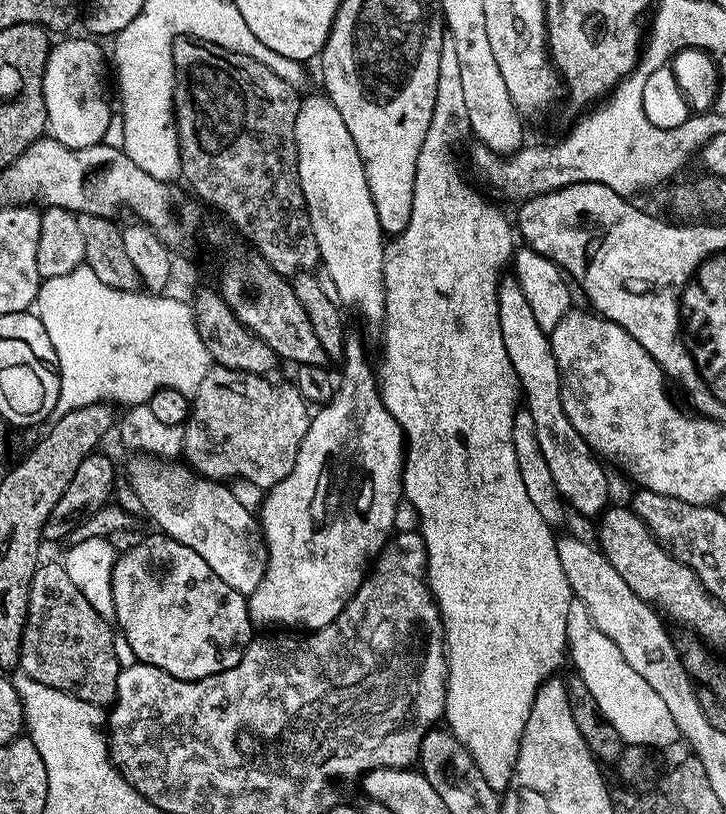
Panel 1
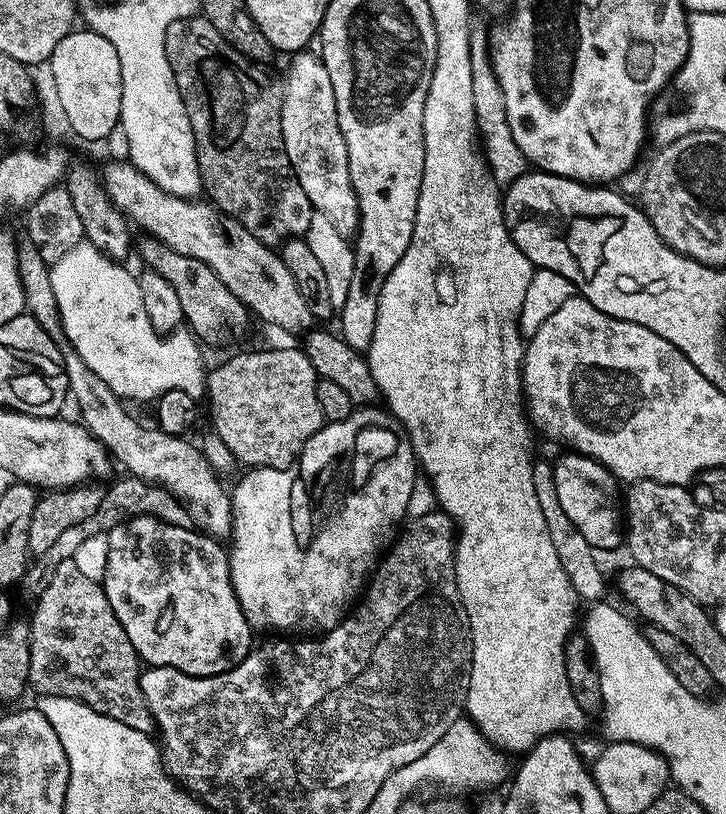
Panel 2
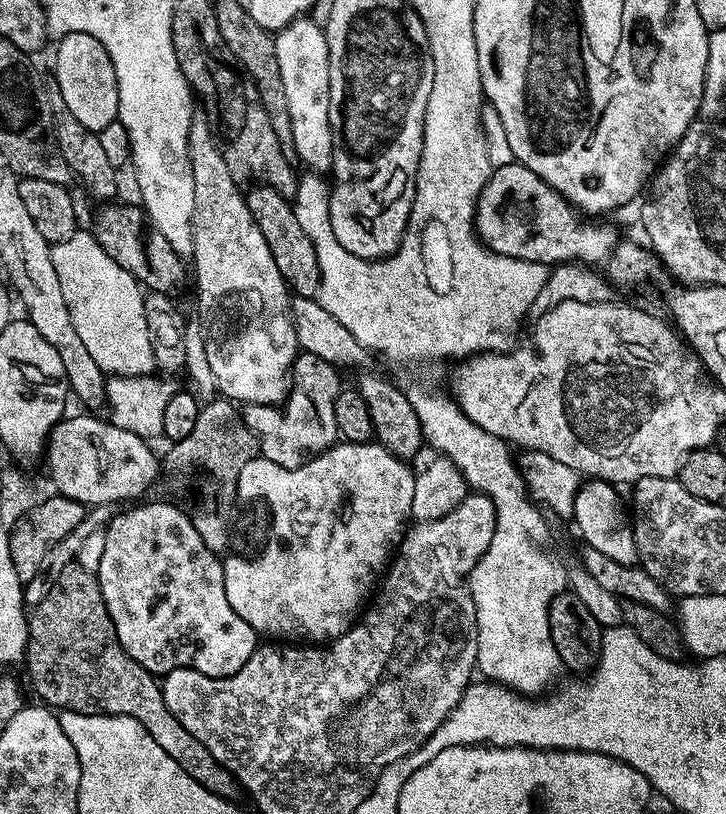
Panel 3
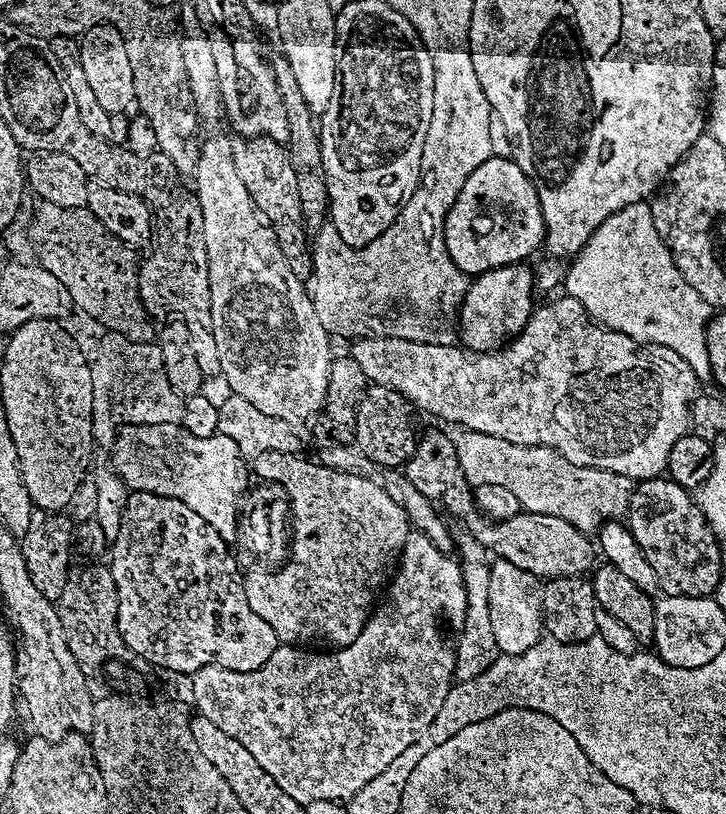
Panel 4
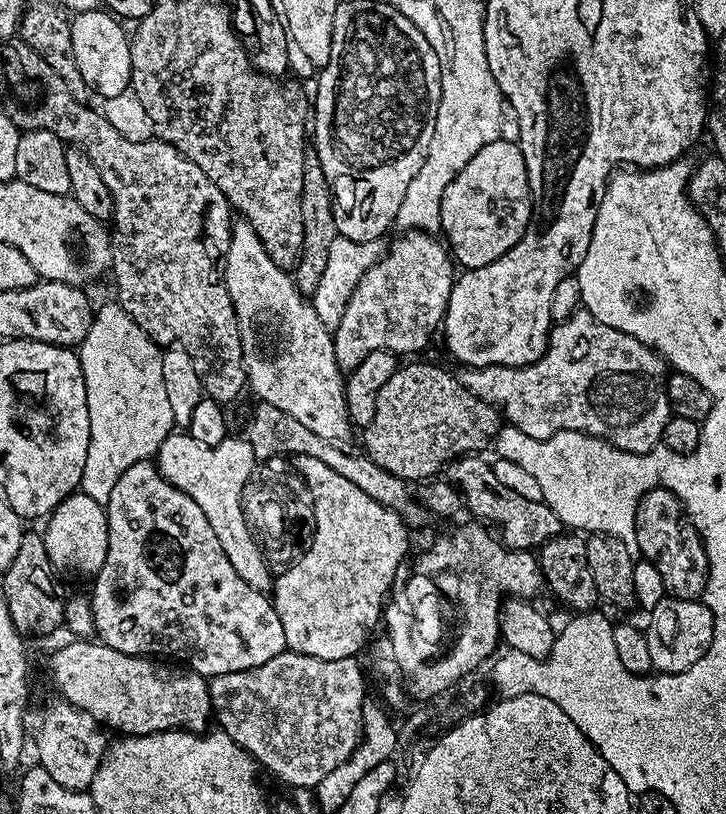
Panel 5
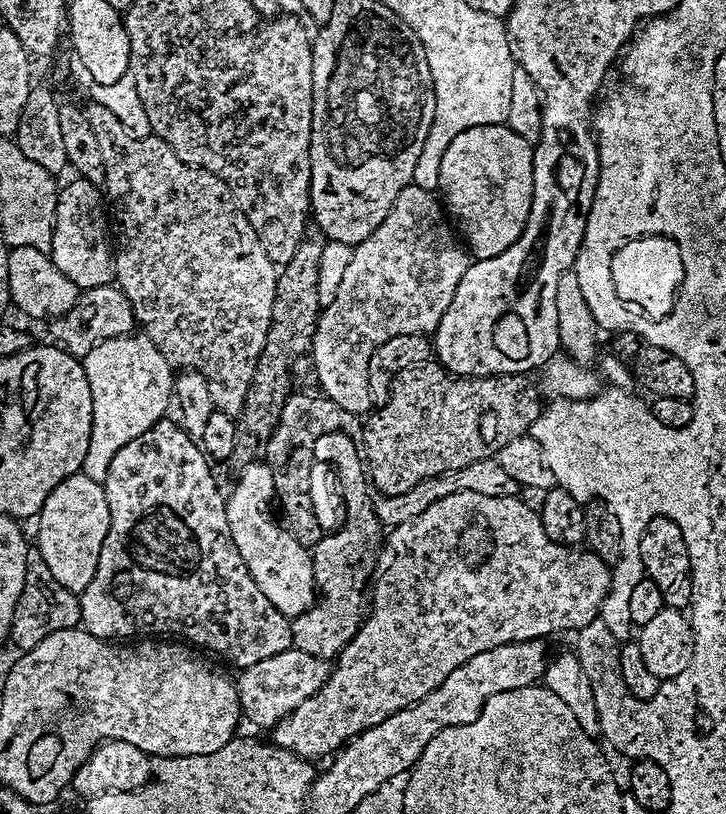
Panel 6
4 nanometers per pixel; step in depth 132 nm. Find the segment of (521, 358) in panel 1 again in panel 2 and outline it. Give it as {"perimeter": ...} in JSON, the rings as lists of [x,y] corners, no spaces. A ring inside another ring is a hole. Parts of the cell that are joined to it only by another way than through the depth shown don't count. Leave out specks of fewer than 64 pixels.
{"perimeter":[[[571,450],[563,453],[554,460],[552,464],[552,473],[554,474],[554,487],[558,489],[558,498],[560,499],[562,510],[570,517],[570,522],[578,526],[578,531],[582,533],[582,538],[590,542],[590,546],[597,550],[603,548],[621,547],[622,544],[622,492],[618,487],[618,481],[612,472],[606,466],[602,466],[594,458],[583,456],[580,452]]]}

